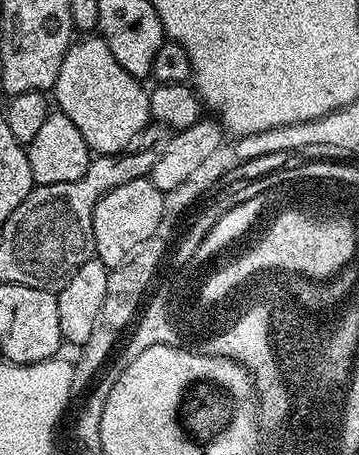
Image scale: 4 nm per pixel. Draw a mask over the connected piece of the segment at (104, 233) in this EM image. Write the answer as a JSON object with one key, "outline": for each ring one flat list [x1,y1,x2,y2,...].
{"outline":[[148,177,131,179,131,183,123,183,110,193,104,193,95,203,93,212,93,251,96,260,104,263,109,269,117,268,121,257,132,248,132,245,152,233,153,226,166,220,164,199,165,194,161,193,159,187,155,187,155,183]]}

